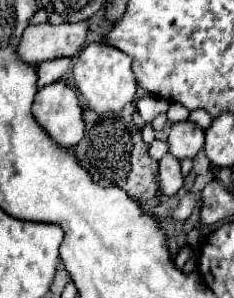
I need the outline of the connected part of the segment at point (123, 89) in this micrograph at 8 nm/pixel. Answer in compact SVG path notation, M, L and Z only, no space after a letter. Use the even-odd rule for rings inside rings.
M92 42L80 52L78 62L74 64L74 80L76 80L76 88L88 100L88 106L96 114L120 112L126 104L134 100L136 94L132 58L106 42Z

